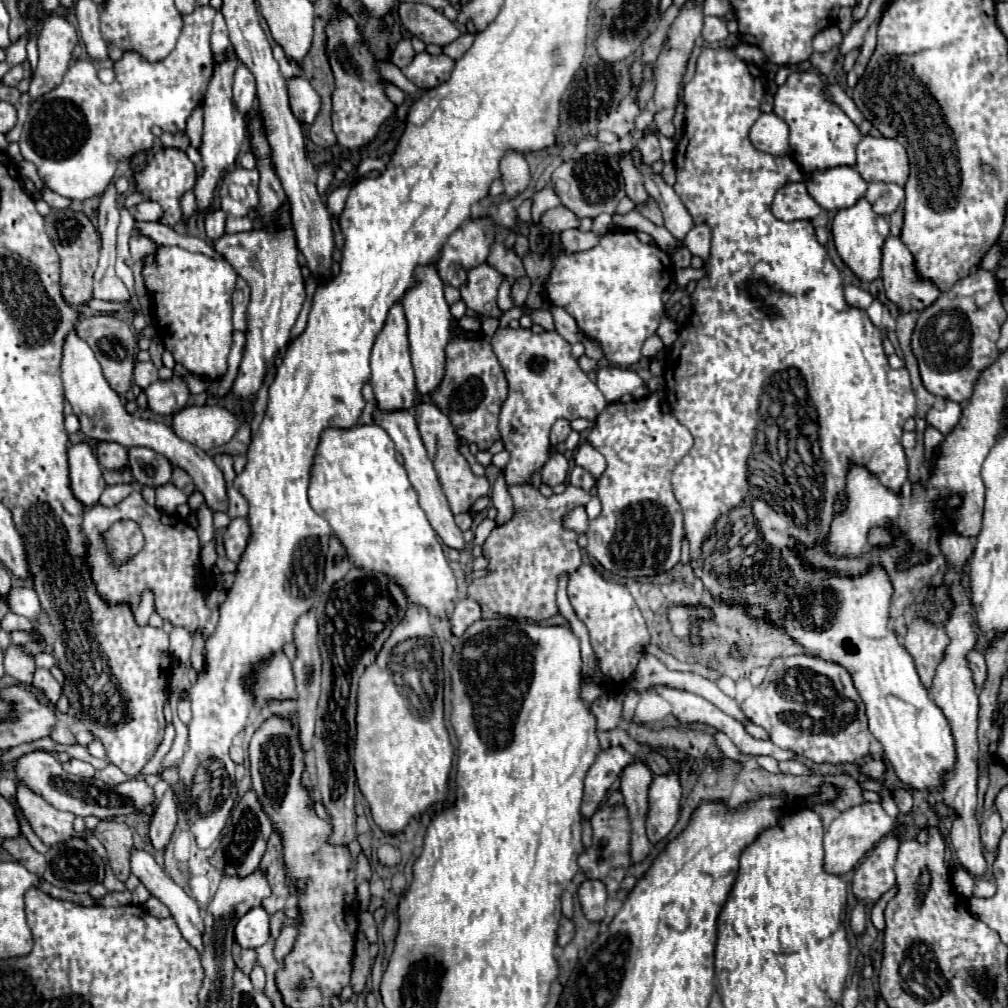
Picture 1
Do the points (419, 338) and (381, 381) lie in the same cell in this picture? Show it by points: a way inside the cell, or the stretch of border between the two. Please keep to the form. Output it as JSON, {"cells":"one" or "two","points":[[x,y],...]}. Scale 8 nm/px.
{"cells":"two","points":[[401,301],[407,319],[408,339],[410,344],[412,365],[415,373],[418,401]]}

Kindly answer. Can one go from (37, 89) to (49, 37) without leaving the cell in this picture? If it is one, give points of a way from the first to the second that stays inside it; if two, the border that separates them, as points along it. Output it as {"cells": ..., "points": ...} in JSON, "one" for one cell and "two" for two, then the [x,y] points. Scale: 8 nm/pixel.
{"cells":"one","points":[[49,53]]}

